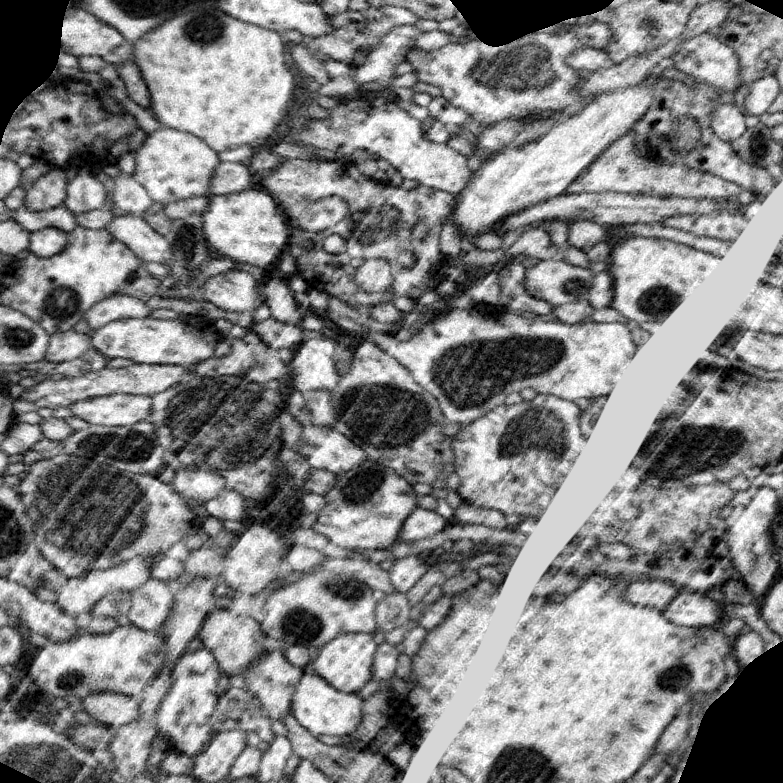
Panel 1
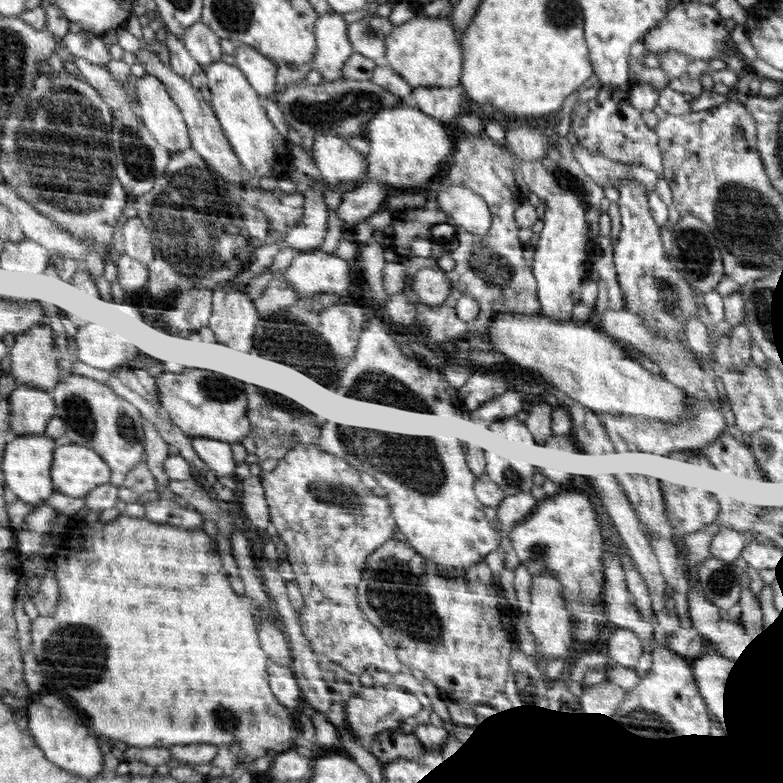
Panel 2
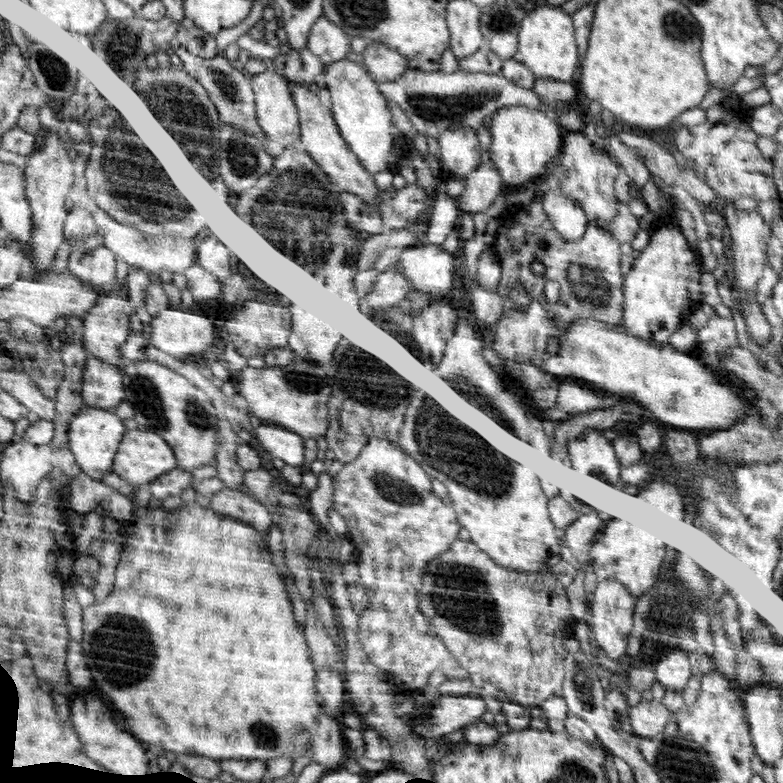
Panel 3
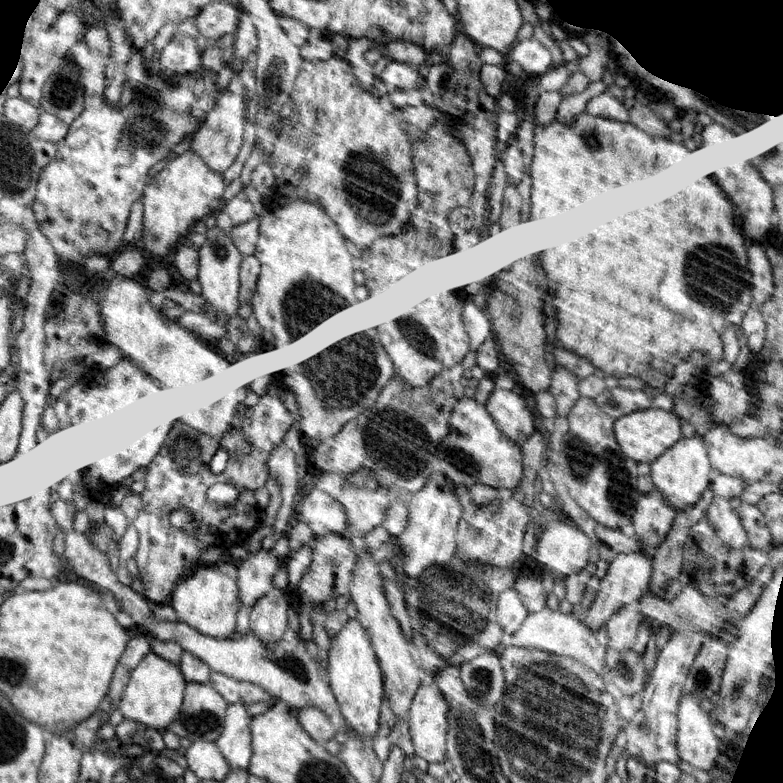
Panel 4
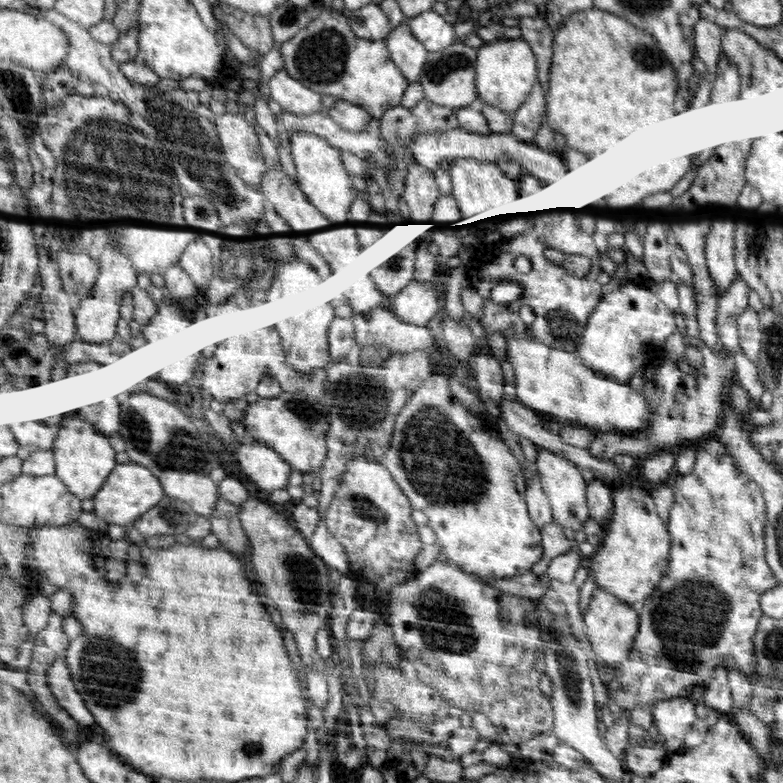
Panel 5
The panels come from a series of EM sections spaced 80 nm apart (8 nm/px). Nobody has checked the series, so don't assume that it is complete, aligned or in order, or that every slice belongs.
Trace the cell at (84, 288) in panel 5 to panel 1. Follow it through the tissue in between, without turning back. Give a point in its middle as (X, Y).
(150, 605)

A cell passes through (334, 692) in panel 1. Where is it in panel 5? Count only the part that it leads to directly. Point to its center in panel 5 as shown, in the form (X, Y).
(84, 460)

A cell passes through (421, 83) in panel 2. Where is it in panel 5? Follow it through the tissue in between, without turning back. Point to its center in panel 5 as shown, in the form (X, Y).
(506, 73)

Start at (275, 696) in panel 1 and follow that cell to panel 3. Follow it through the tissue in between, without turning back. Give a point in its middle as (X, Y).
(103, 380)

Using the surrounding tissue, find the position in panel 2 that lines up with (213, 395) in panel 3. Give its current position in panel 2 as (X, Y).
(141, 406)

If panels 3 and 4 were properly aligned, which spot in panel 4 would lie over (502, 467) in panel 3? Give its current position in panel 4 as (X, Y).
(290, 299)

